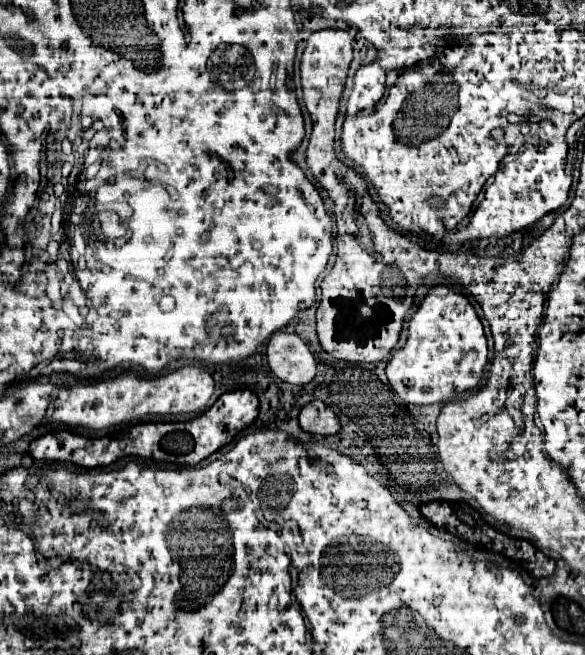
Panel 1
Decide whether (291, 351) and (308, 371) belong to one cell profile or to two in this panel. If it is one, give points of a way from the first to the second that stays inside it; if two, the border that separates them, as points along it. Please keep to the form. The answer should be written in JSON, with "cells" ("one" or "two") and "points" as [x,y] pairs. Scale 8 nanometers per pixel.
{"cells":"one","points":[[303,358]]}

